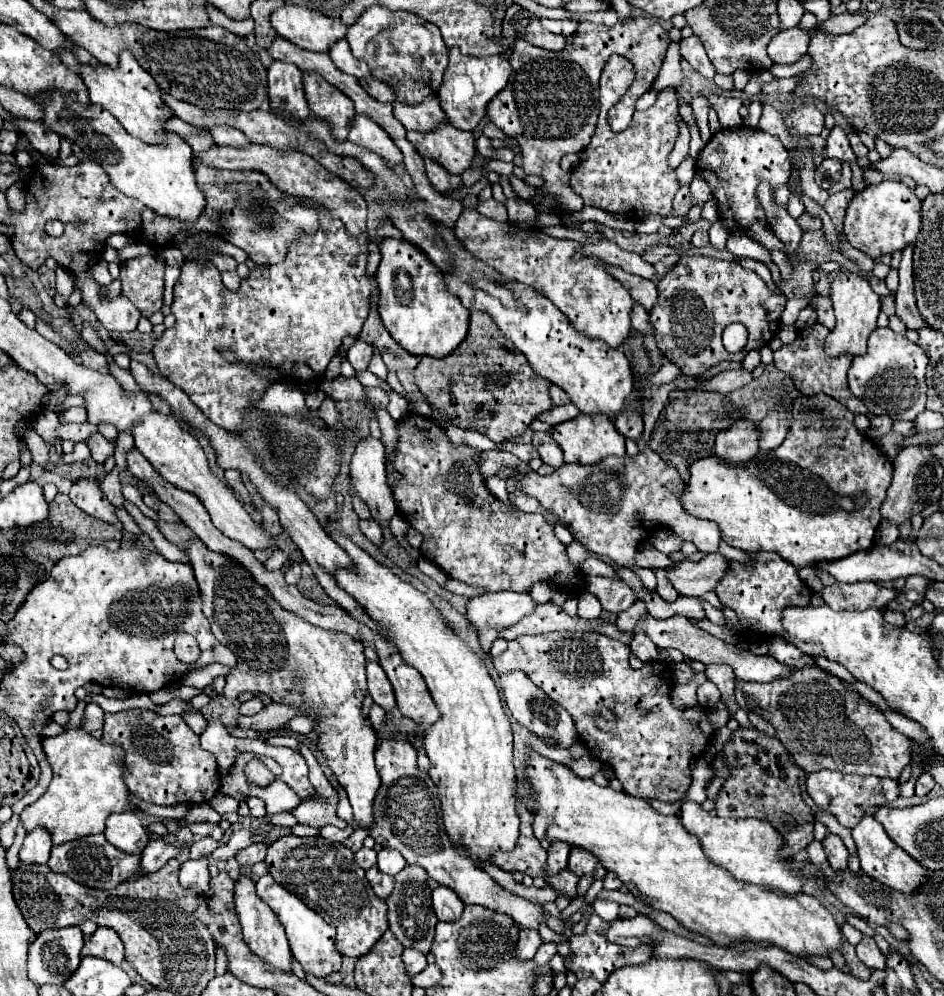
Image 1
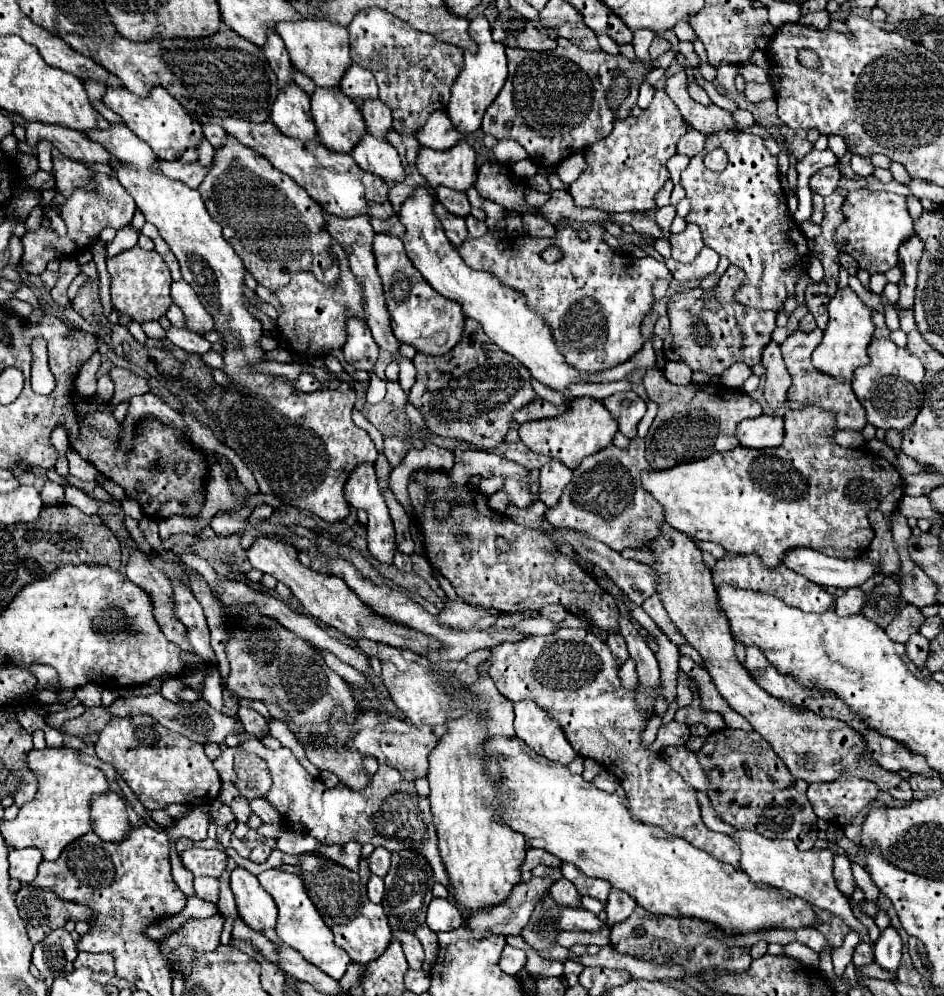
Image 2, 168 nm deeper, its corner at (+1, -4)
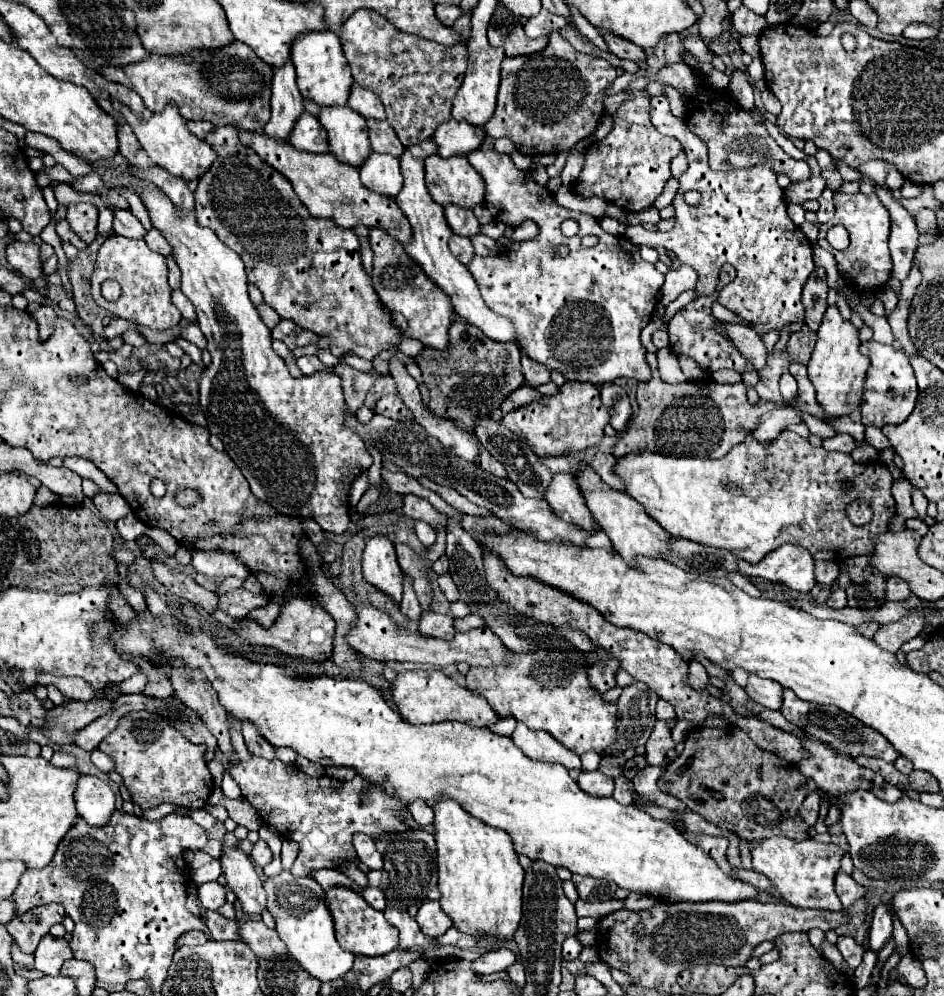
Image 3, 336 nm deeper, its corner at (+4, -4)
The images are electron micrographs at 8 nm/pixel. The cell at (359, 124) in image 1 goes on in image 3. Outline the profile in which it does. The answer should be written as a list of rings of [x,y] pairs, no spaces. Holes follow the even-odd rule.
[[[370,152],[370,156],[360,166],[360,180],[366,188],[394,198],[402,188],[400,160],[390,154]]]

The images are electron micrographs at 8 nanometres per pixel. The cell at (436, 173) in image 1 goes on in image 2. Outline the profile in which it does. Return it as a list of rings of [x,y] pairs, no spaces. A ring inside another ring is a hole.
[[[437,188],[437,200],[445,206],[447,212],[455,214],[455,216],[461,216],[461,218],[467,218],[469,212],[471,212],[471,206],[469,206],[469,200],[463,192],[457,192],[457,190],[449,190],[449,188]]]

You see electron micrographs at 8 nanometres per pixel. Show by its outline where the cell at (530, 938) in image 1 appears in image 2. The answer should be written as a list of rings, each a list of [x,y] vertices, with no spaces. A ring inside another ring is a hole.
[[[505,946],[501,960],[499,960],[499,968],[505,974],[515,976],[523,966],[525,966],[525,952],[519,948],[513,948],[513,946]]]

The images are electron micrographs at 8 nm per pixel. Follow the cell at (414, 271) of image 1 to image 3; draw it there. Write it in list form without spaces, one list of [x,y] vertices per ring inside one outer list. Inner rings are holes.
[[[370,228],[370,246],[374,252],[374,272],[372,284],[380,302],[390,310],[394,326],[410,336],[420,340],[426,348],[446,350],[448,346],[448,328],[454,320],[454,308],[450,298],[422,272],[422,268],[406,256],[402,244],[388,236],[382,228]]]

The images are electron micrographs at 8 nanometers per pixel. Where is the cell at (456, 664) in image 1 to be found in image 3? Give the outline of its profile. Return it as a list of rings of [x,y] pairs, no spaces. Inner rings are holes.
[[[446,796],[434,804],[432,824],[438,854],[438,888],[442,892],[442,910],[452,916],[454,924],[466,928],[466,932],[482,932],[482,938],[512,938],[522,918],[524,870],[518,862],[510,834],[490,828],[470,816],[456,800]]]

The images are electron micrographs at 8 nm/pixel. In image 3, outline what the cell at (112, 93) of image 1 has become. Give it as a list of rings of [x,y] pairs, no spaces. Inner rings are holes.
[[[112,102],[112,106],[114,106],[116,110],[120,110],[120,114],[126,118],[126,122],[128,122],[130,128],[134,130],[134,134],[136,134],[140,146],[142,146],[142,148],[146,150],[146,154],[150,156],[150,160],[152,160],[154,164],[158,164],[158,166],[162,166],[162,168],[174,172],[176,176],[182,176],[186,182],[192,180],[192,178],[196,178],[196,176],[202,176],[202,174],[210,168],[210,164],[214,162],[216,152],[212,150],[210,144],[206,144],[204,140],[196,138],[196,136],[188,130],[186,120],[184,120],[182,116],[178,116],[180,110],[178,110],[176,104],[168,102],[166,108],[164,108],[160,114],[150,114],[150,112],[146,112],[146,116],[138,116],[138,114],[134,114],[128,106],[122,106],[122,104],[118,104],[118,102]]]

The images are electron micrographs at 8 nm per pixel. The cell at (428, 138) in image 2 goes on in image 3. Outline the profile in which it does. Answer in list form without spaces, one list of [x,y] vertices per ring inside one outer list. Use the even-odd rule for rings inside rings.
[[[450,118],[436,128],[432,140],[438,146],[438,154],[442,158],[450,158],[454,154],[470,154],[476,150],[484,140],[484,130]]]

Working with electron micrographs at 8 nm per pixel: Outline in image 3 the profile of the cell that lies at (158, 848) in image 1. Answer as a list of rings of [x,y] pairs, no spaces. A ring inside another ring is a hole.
[[[214,858],[210,864],[206,864],[206,866],[202,866],[202,868],[198,868],[194,872],[194,882],[196,884],[204,884],[204,882],[210,882],[210,880],[216,880],[220,874],[222,874],[220,860]]]

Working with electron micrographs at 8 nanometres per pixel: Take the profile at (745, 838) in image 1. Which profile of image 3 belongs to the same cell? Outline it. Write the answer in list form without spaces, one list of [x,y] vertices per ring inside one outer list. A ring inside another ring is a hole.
[[[768,838],[752,848],[752,868],[764,874],[780,896],[798,908],[824,908],[842,910],[842,902],[834,892],[834,876],[840,870],[840,858],[844,850],[836,844],[822,844],[812,838],[804,842],[792,842],[790,838]]]

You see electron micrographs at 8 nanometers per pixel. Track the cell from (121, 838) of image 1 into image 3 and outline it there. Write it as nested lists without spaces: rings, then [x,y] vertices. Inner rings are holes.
[[[82,776],[82,780],[78,780],[74,798],[78,814],[94,828],[108,824],[116,810],[116,796],[110,784],[96,776]]]

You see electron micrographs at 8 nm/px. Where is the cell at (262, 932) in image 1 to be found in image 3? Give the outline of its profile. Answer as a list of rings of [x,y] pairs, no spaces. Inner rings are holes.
[[[224,848],[220,862],[226,882],[236,894],[238,902],[242,904],[244,914],[248,916],[262,914],[266,910],[266,890],[250,858],[238,848]]]

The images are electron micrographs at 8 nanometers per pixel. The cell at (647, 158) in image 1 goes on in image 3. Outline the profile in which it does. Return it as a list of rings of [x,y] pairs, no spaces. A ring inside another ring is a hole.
[[[646,90],[634,92],[632,98],[618,108],[614,122],[616,124],[612,132],[586,150],[584,168],[574,182],[574,192],[580,198],[598,196],[606,202],[626,208],[628,212],[640,212],[650,208],[662,194],[664,184],[672,176],[670,160],[680,152],[682,144],[654,128],[650,122],[650,94]]]

